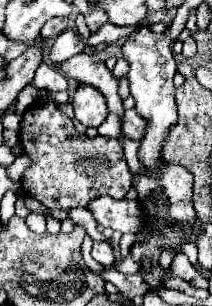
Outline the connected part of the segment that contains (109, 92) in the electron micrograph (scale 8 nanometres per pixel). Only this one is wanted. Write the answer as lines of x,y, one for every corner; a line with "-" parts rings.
82,51
82,53
70,57
68,61
56,63
56,69
62,71
66,77
74,77
80,83
96,87
106,97
108,111
118,115
120,119
124,117
122,99
118,95
118,79
112,75
112,71
106,67
106,63
100,61
96,55
88,55

